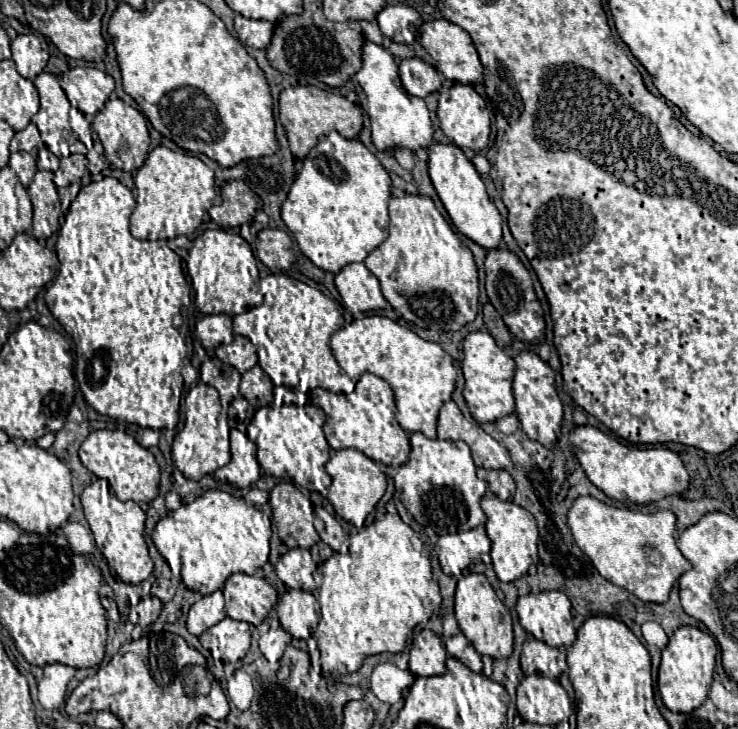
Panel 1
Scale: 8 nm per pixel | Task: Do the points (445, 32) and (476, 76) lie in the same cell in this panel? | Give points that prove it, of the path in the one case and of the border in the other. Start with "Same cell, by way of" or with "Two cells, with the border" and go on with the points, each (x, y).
Same cell, by way of (470, 63)

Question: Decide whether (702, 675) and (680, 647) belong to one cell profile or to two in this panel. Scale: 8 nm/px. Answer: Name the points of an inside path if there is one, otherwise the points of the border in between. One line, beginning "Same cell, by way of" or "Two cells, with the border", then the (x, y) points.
Same cell, by way of (693, 669)

